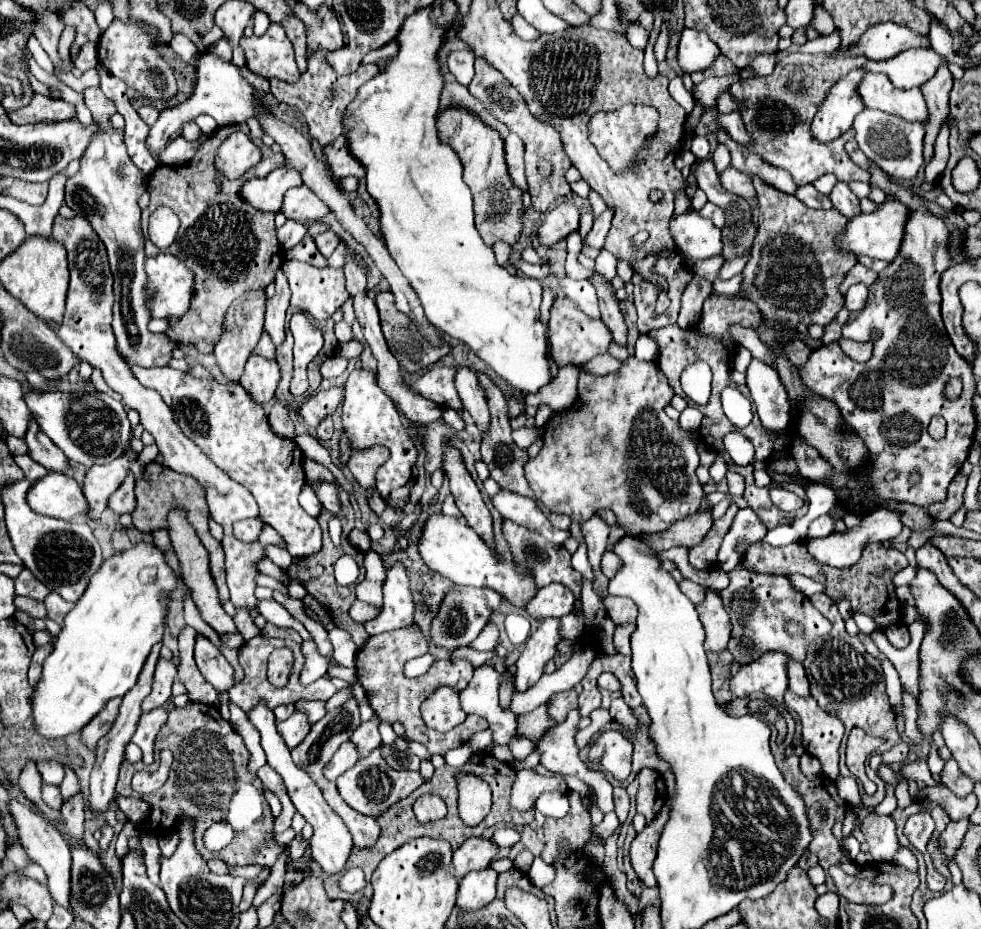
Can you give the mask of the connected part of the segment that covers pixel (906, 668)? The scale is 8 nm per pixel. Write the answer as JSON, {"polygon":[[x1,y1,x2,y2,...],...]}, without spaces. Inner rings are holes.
{"polygon":[[914,622,908,626,911,633,911,643,903,650,897,650,889,644,889,640,885,636,881,636,881,632,871,634,871,638,875,640,875,644,879,646,879,650,893,662,893,666,897,668,899,676,901,676,901,684,903,688,915,698,919,700,919,646,923,640,923,626,919,622]]}

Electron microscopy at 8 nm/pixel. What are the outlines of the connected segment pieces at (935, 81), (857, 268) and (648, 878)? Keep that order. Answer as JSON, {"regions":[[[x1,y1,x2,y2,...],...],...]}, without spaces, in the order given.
{"regions":[[[941,64,941,68,935,72,935,76,921,86,921,92,923,92,925,102,927,102,927,112,929,112,929,118,925,122,925,130,927,130,927,134,925,134,925,152,923,152,925,164,931,162,937,134,939,134,943,122,949,116,951,86,953,86,953,76,951,76,947,64]],[[857,262,857,264,847,272,847,276,845,276,843,284,839,286,839,292,841,292,841,294,845,294,845,292,847,292,847,288,849,288,849,286,853,286,853,284,857,284,857,282,863,282,865,286,871,286,875,280,877,280,877,274,875,274,875,272,871,272,869,268,865,268,863,264,859,264,859,262]],[[663,806,663,810,657,814,657,818,651,824,647,824,645,830,639,832,635,836,635,840,631,842,631,850,629,850,631,866,637,874,637,878,645,886,657,886,651,864,657,856,657,842,659,842,659,836,663,832,663,826,665,826,667,818,669,818,669,810,667,810,667,806]]]}

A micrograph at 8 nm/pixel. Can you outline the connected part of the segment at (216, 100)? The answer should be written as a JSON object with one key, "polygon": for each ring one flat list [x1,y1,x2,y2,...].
{"polygon":[[207,52,199,58,199,64,197,64,197,88,195,88,195,92,183,104,167,108,159,114,159,120,149,130,147,150,149,150,149,154,159,154,167,146,169,138,173,134,177,134,185,122,195,120,199,114,213,116,219,126,231,126,231,124,245,124,249,118,255,118,263,108,269,110,269,104,263,98,259,98,257,90,243,78,241,68,229,60,223,60,223,58]]}

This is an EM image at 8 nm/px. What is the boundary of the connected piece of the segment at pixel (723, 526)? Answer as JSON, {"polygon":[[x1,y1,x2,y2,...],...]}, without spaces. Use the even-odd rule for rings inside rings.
{"polygon":[[731,504,731,506,727,508,725,516,713,524,713,528,711,528,709,534,705,536,705,540,703,540,701,544,697,544,697,546,691,548,691,552,689,552,689,562,691,562,697,570,709,570,711,566,717,564,719,546,721,546,727,530,729,530,731,524,733,524,733,518,735,518,737,510,739,510,739,508,737,508,735,504]]}

